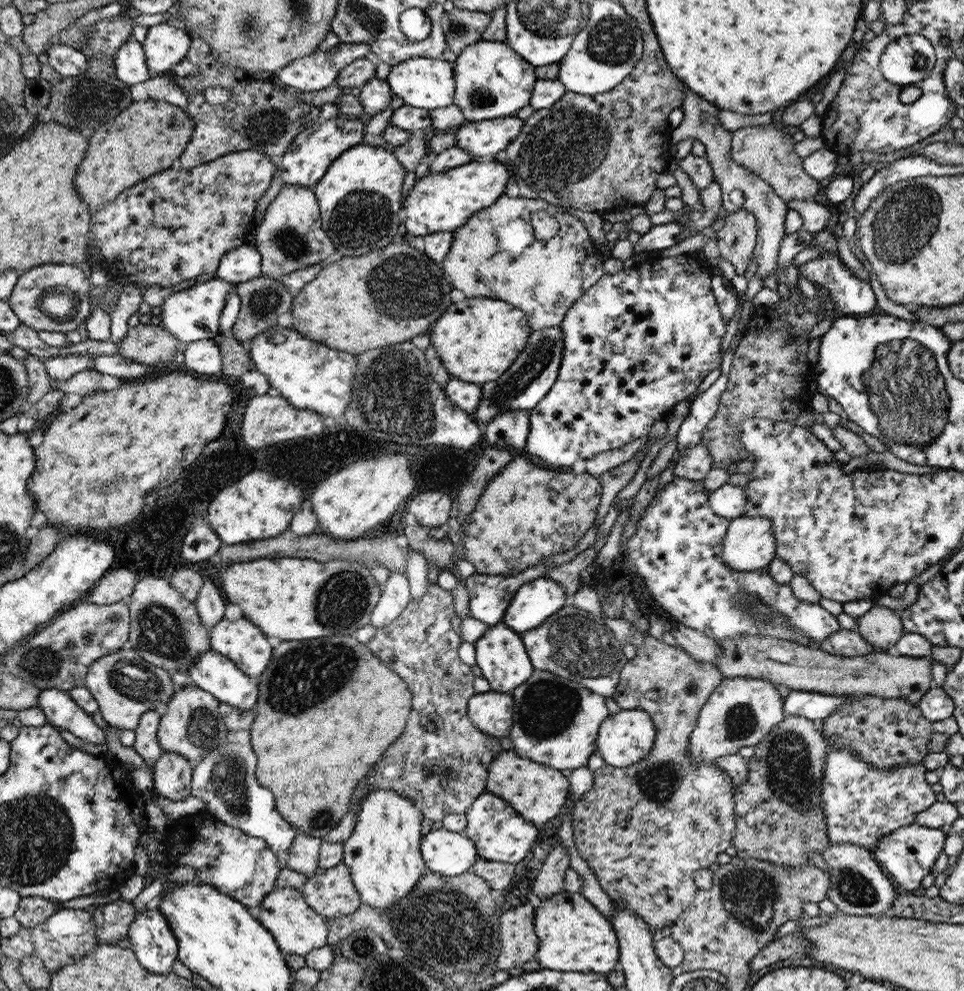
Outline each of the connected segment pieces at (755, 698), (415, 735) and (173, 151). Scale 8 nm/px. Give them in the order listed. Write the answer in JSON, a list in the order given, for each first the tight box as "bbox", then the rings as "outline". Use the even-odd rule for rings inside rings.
[{"bbox":[690,678,785,764],"outline":[[[724,678],[702,705],[696,728],[690,736],[690,753],[695,764],[739,753],[741,748],[757,744],[785,717],[783,699],[776,685],[768,680]]]},{"bbox":[366,583,502,822],"outline":[[[430,583],[420,599],[410,600],[400,616],[385,628],[376,629],[372,640],[366,645],[379,660],[397,672],[412,692],[412,710],[406,728],[384,752],[382,762],[376,764],[372,774],[368,774],[367,794],[378,788],[394,790],[412,800],[412,804],[430,822],[440,822],[450,814],[465,815],[472,802],[486,791],[488,767],[502,752],[499,737],[482,732],[468,718],[467,704],[469,698],[476,694],[473,688],[475,675],[470,666],[458,657],[463,639],[452,630],[451,617],[454,613],[451,591],[444,590],[438,583]]]},{"bbox":[76,99,194,216],"outline":[[[154,99],[133,101],[122,114],[102,124],[92,136],[92,152],[88,152],[84,168],[80,168],[80,188],[76,190],[91,210],[90,216],[121,192],[174,167],[194,134],[194,119],[186,110]]]}]

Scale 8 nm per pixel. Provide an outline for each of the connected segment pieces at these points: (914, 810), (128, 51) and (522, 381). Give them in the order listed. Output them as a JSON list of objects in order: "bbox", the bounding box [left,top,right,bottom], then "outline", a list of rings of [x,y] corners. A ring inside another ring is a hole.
[{"bbox":[820,744,936,852],"outline":[[[829,744],[824,767],[824,779],[822,779],[822,793],[820,793],[829,841],[854,843],[874,852],[874,849],[878,847],[880,837],[916,822],[916,815],[932,806],[936,801],[936,794],[924,778],[925,771],[926,768],[919,764],[899,766],[890,771],[876,769],[872,764],[857,758],[851,748],[847,748],[847,746],[835,748]]]},{"bbox":[113,39,153,86],"outline":[[[136,39],[122,43],[113,61],[118,78],[130,86],[148,80],[153,74],[147,66],[142,44]]]},{"bbox":[472,325,564,427],"outline":[[[560,325],[531,331],[528,335],[528,343],[524,350],[518,354],[516,362],[512,363],[500,375],[500,378],[481,384],[482,396],[480,396],[480,404],[478,404],[477,412],[472,420],[483,427],[502,412],[510,410],[531,412],[548,394],[558,378],[558,370],[562,364],[562,352],[564,352],[562,346],[564,346],[564,339],[562,339]]]}]

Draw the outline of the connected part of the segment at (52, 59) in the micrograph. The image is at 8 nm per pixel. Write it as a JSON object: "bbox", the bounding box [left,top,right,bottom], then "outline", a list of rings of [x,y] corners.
{"bbox":[46,44,88,77],"outline":[[[65,44],[50,45],[46,49],[46,54],[48,54],[48,64],[62,77],[76,76],[86,71],[88,67],[87,56],[82,50],[77,51]]]}

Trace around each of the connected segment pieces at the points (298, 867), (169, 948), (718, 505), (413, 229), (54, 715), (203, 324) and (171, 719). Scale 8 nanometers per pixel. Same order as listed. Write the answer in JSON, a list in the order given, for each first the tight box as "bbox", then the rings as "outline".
[{"bbox":[284,831,324,877],"outline":[[[298,831],[292,850],[284,858],[284,865],[310,877],[316,874],[324,839]]]},{"bbox":[128,903,179,974],"outline":[[[155,903],[135,917],[128,932],[131,949],[144,962],[144,968],[156,974],[169,973],[179,956],[179,942],[174,938],[171,924]]]},{"bbox":[708,483,746,519],"outline":[[[729,483],[716,490],[709,491],[708,504],[716,516],[726,519],[735,519],[744,514],[746,496],[742,486],[734,486]]]},{"bbox":[403,157,508,237],"outline":[[[492,157],[490,158],[489,162],[472,162],[469,164],[464,164],[463,166],[456,166],[455,168],[452,168],[446,172],[440,172],[439,174],[432,174],[427,173],[426,176],[422,176],[422,178],[418,178],[414,182],[414,186],[410,192],[408,192],[408,196],[406,196],[405,200],[403,200],[403,209],[406,213],[406,217],[404,217],[404,224],[412,234],[412,236],[422,236],[425,237],[426,235],[440,232],[440,231],[452,231],[455,232],[460,225],[464,225],[466,223],[466,220],[468,220],[468,217],[472,216],[472,213],[480,212],[484,210],[484,208],[489,208],[494,204],[494,202],[502,196],[502,192],[504,192],[504,186],[506,186],[506,182],[508,182],[508,170],[502,166],[502,164],[498,164],[498,162],[491,162]]]},{"bbox":[37,689,106,744],"outline":[[[42,689],[37,704],[48,724],[68,732],[88,744],[106,744],[106,735],[100,726],[92,720],[92,715],[84,712],[79,704],[68,695],[68,691]]]},{"bbox":[160,278,236,345],"outline":[[[207,278],[197,282],[191,287],[176,291],[162,303],[162,321],[160,326],[166,328],[172,336],[176,336],[182,345],[194,340],[210,340],[220,333],[218,321],[222,318],[223,308],[227,304],[227,298],[232,293],[232,287],[236,284],[224,282],[218,278]]]},{"bbox":[158,685,229,764],"outline":[[[189,685],[176,690],[166,704],[167,709],[162,713],[162,722],[159,723],[158,739],[163,751],[176,752],[192,764],[198,764],[207,752],[220,746],[220,742],[229,733],[224,720],[219,716],[220,703],[214,695],[198,686]]]}]

